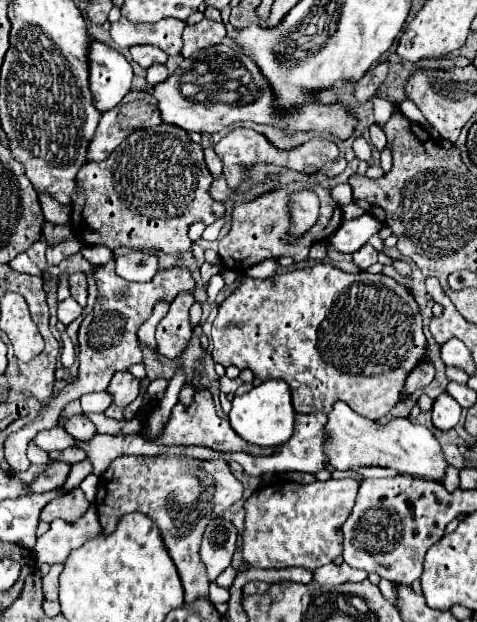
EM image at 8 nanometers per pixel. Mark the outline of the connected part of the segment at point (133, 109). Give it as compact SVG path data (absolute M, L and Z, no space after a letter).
M131 91L119 107L105 111L97 133L89 145L89 161L107 159L113 149L129 137L131 131L139 127L157 127L161 125L159 109L155 105L155 97L145 95L143 91Z

